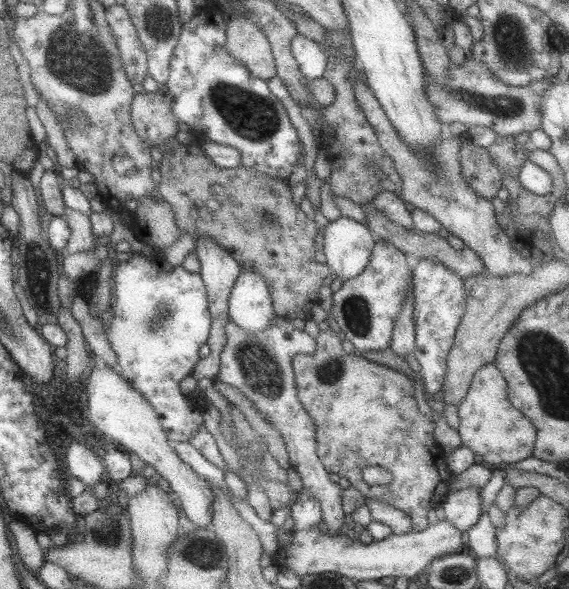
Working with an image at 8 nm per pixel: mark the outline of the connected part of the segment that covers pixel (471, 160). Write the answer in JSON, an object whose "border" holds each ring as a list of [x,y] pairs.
{"border":[[[467,136],[461,137],[459,144],[462,176],[475,194],[492,199],[501,187],[501,175],[491,163],[487,150],[470,142]]]}

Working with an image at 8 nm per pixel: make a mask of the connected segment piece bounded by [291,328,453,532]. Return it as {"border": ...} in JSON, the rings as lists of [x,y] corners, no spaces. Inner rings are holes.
{"border":[[[329,328],[319,331],[314,339],[315,352],[295,354],[291,357],[291,364],[297,399],[315,424],[313,438],[315,443],[319,444],[316,446],[318,459],[328,473],[333,472],[339,477],[347,478],[351,486],[358,490],[365,500],[375,499],[405,513],[409,517],[413,531],[419,532],[427,528],[425,516],[431,508],[441,505],[443,497],[450,491],[449,482],[453,475],[447,468],[445,455],[431,435],[434,422],[417,409],[417,403],[413,399],[414,382],[397,370],[361,357],[356,351],[344,352],[341,349],[339,336]],[[367,464],[385,468],[392,476],[391,481],[384,485],[365,484],[361,480],[361,468],[355,466],[367,466]]]}

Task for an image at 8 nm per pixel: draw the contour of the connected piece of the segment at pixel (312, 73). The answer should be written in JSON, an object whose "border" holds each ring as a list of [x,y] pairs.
{"border":[[[297,34],[291,39],[290,50],[299,71],[307,80],[323,76],[323,71],[327,66],[327,56],[322,43],[313,42],[309,38]]]}

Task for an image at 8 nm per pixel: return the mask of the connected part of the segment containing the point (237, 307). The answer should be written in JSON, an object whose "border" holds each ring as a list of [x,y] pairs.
{"border":[[[241,267],[227,300],[229,318],[245,334],[261,332],[275,320],[265,280],[249,268]]]}

